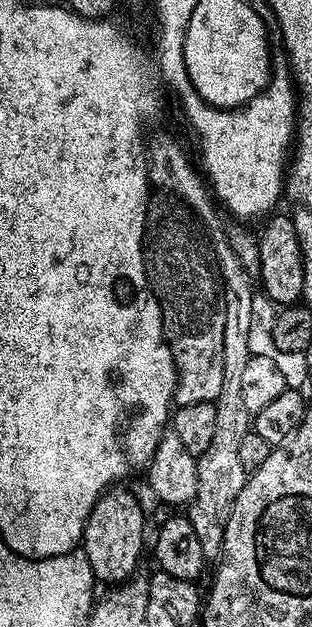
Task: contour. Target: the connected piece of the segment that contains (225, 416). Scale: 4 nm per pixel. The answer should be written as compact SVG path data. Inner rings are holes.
M231 251L221 252L217 256L220 266L225 265L223 283L221 285L221 302L225 305L225 330L223 331L223 381L219 397L214 400L217 422L213 425L213 442L209 442L209 450L197 457L197 494L192 498L185 515L193 526L197 538L201 542L204 557L215 558L223 551L225 526L229 522L229 514L233 514L233 506L237 502L237 494L245 486L249 473L241 466L241 438L252 431L253 413L245 410L245 401L241 395L241 370L249 363L253 355L249 348L249 326L252 325L254 298L256 289L251 289L252 277L242 268L241 262Z

